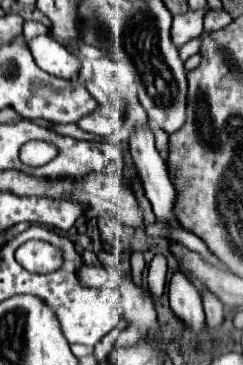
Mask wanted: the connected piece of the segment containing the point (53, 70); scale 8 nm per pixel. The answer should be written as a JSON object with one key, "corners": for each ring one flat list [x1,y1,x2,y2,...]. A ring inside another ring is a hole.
{"corners":[[37,35,27,45,29,45,29,51,33,53,35,63,49,75,55,75,61,79,71,79,73,75,81,75,83,83,91,79,89,65,85,61,81,63,51,35]]}

